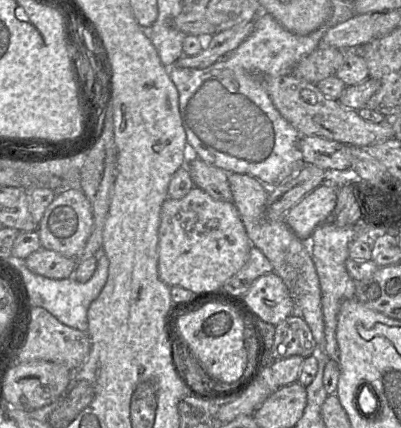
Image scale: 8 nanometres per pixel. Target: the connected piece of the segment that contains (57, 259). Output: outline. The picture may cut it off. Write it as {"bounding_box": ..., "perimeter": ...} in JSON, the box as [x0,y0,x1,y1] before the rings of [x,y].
{"bounding_box":[25,247,77,279],"perimeter":[[[42,247],[31,253],[25,262],[31,272],[49,279],[73,277],[77,265],[75,258],[69,258]]]}

